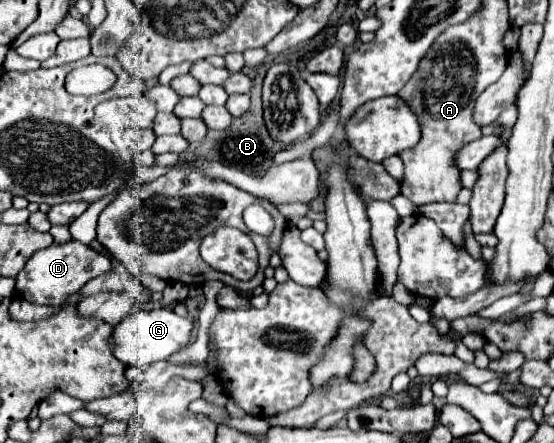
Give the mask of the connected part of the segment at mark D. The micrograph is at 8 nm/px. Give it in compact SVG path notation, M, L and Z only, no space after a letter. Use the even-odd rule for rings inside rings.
M75 239L67 243L53 243L47 249L39 249L31 261L27 261L25 269L17 275L17 293L35 305L63 305L73 293L77 293L89 279L111 271L111 261L91 249L89 245L83 245Z

